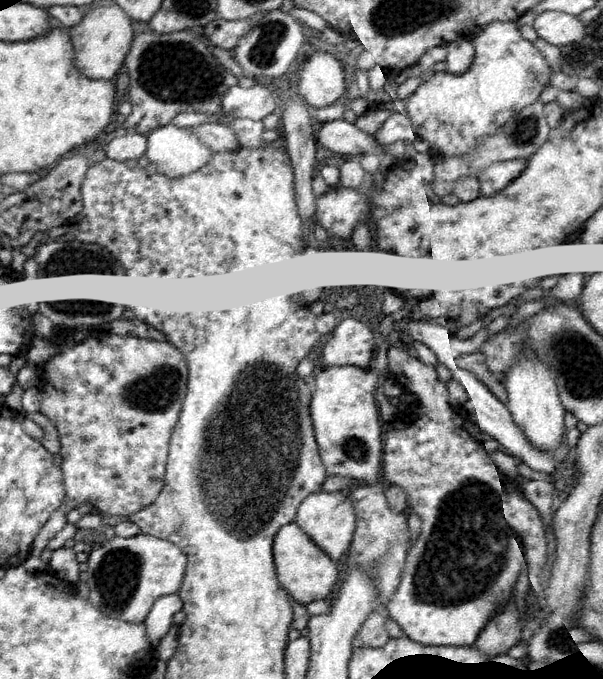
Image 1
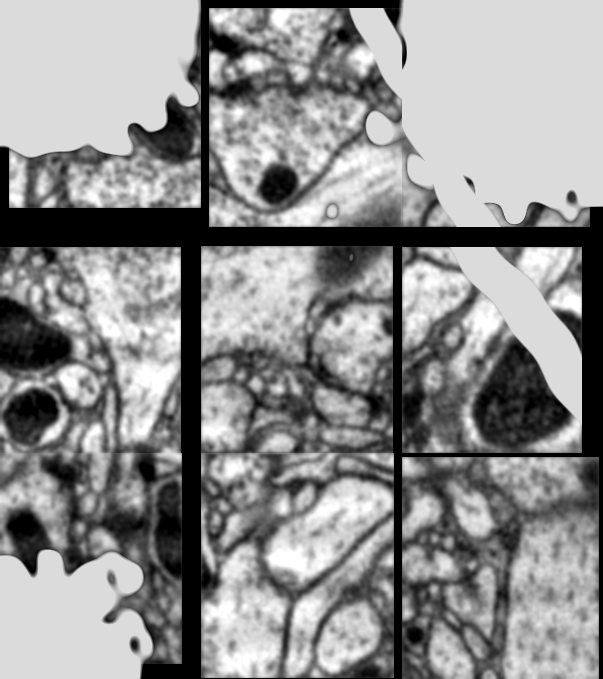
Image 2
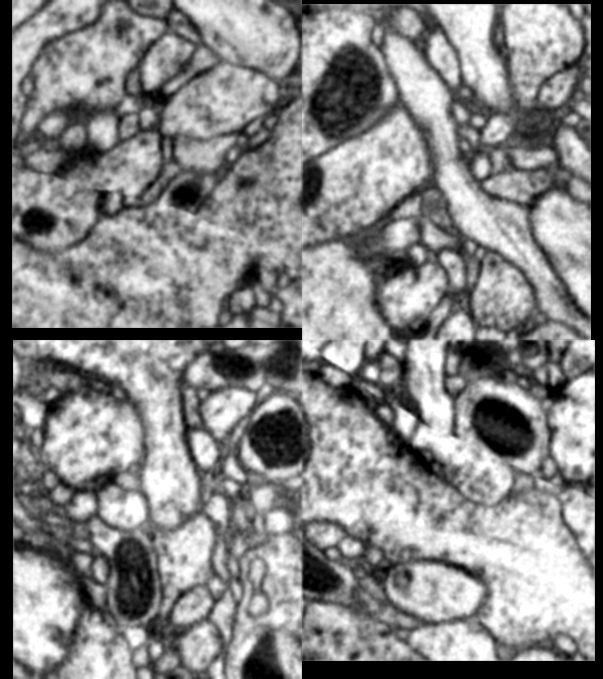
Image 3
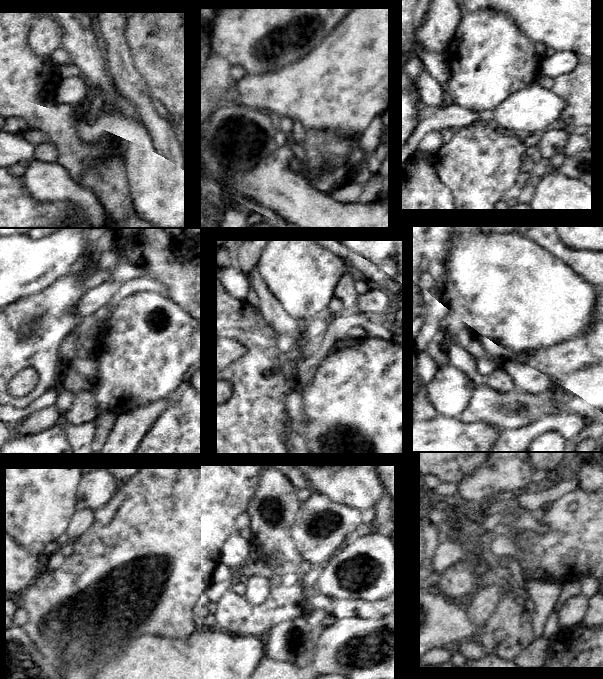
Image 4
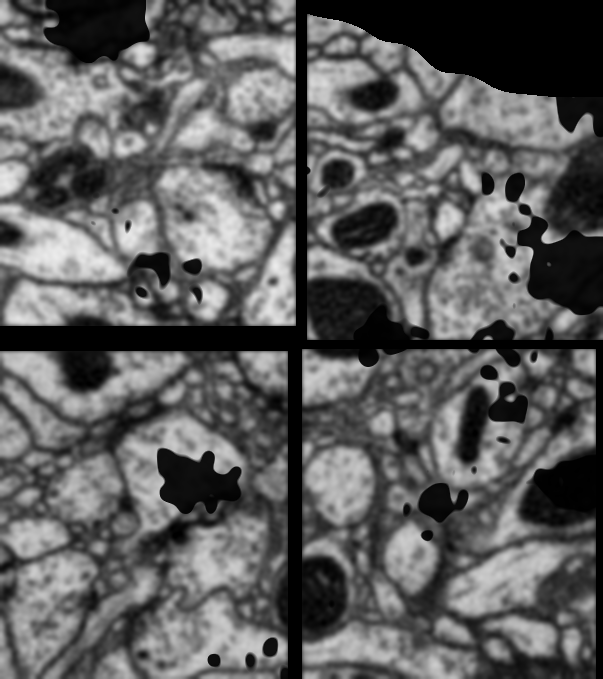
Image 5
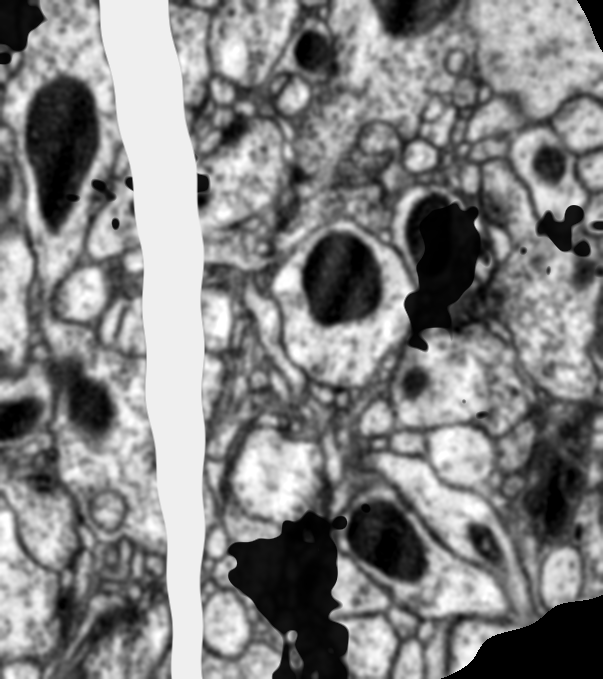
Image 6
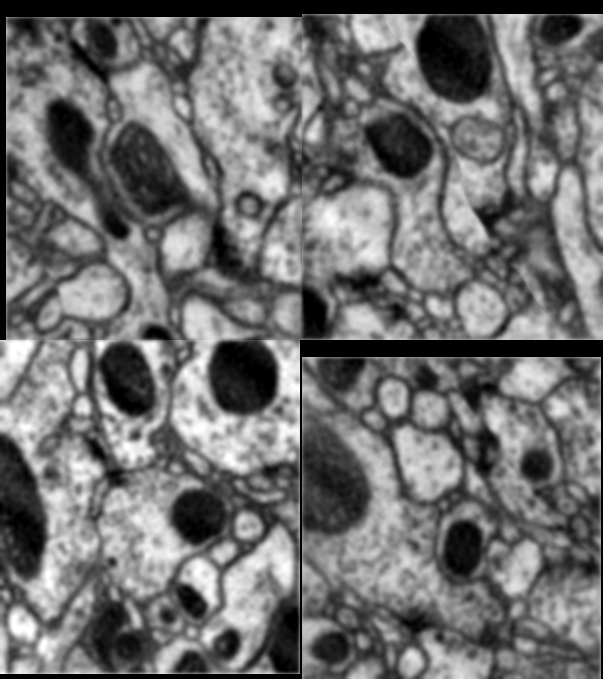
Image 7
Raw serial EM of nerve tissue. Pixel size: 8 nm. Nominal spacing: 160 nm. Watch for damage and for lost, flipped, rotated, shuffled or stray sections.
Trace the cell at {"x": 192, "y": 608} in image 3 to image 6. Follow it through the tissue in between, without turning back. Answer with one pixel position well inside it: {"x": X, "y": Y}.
{"x": 461, "y": 455}

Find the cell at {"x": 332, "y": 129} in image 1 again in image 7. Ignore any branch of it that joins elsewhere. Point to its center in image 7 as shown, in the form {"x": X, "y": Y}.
{"x": 248, "y": 528}

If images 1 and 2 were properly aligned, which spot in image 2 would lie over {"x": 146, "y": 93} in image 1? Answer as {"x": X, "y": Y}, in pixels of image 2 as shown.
{"x": 5, "y": 297}

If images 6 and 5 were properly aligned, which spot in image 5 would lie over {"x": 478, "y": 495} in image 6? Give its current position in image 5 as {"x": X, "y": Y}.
{"x": 98, "y": 238}

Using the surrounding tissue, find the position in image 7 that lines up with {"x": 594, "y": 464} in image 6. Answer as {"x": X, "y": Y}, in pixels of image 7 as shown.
{"x": 85, "y": 651}

